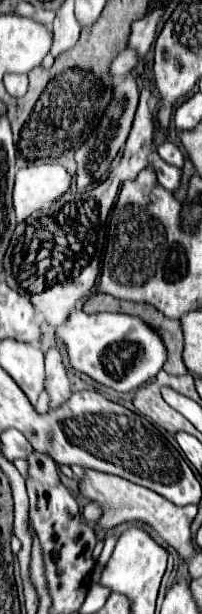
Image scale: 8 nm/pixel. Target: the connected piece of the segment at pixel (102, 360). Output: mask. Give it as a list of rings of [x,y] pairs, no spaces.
[[[73,310],[63,326],[55,330],[55,344],[65,348],[73,370],[117,392],[131,392],[153,380],[167,360],[163,340],[143,320],[127,314],[85,314]]]

